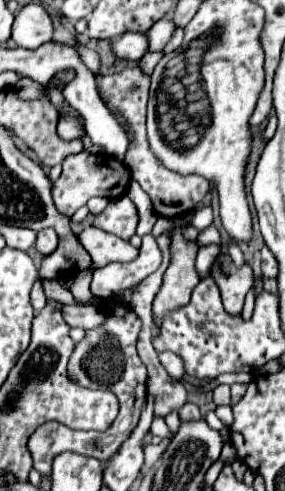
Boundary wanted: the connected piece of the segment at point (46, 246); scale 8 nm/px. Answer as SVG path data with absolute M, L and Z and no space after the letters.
M44 229L44 231L38 233L38 237L36 237L36 249L42 255L50 255L56 247L58 247L58 235L56 235L56 231Z

